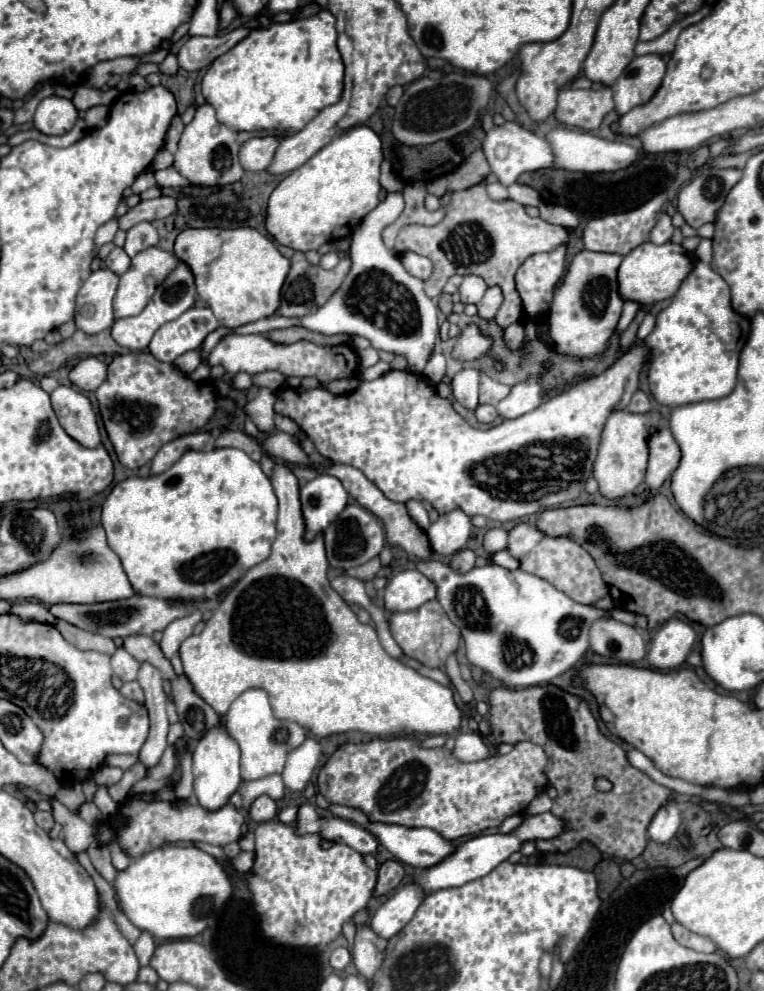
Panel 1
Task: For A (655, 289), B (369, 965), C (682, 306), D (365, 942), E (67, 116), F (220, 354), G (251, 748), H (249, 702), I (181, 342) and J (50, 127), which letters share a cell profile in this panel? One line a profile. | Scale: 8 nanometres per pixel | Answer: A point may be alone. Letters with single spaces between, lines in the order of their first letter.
A
B D
C
E J
F
G H
I

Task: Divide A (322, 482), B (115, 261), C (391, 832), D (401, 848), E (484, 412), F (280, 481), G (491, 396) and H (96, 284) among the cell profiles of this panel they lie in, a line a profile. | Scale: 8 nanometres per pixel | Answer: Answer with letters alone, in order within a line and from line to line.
A
B
C D
E
F
G
H

